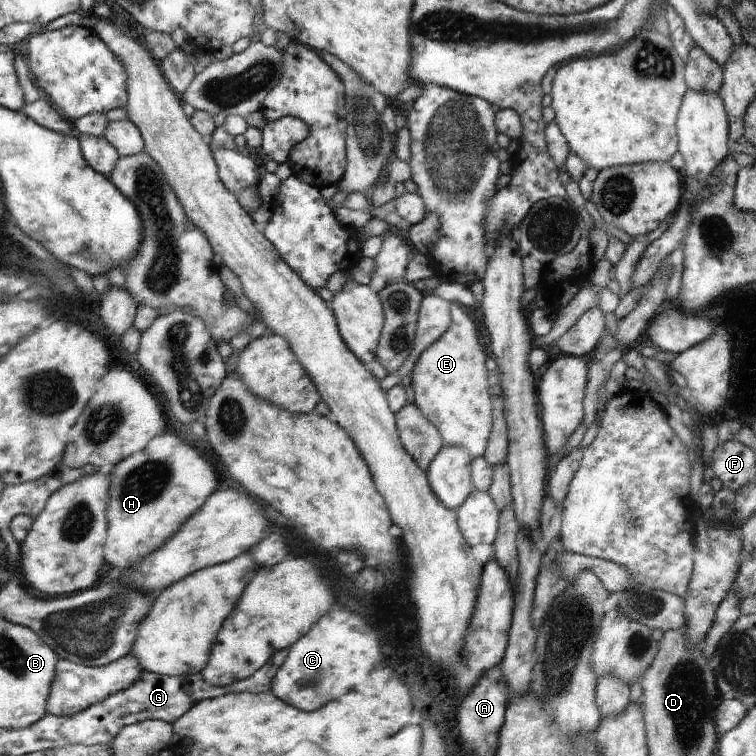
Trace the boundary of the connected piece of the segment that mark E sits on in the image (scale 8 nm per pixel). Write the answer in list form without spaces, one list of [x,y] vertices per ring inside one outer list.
[[[450,301],[449,304],[450,326],[442,338],[422,352],[409,370],[412,372],[411,388],[414,390],[416,406],[422,416],[438,429],[443,446],[464,446],[474,459],[485,453],[493,425],[489,374],[474,320],[464,308],[462,310],[460,303]]]

